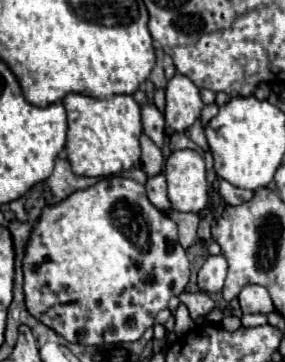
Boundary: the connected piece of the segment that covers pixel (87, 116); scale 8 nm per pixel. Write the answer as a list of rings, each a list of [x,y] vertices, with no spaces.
[[[70,93],[62,99],[68,113],[66,155],[72,171],[82,177],[110,177],[140,165],[142,115],[132,95],[116,95],[110,101]]]

